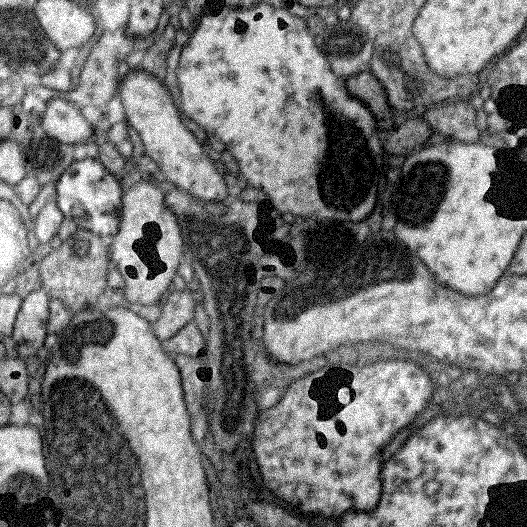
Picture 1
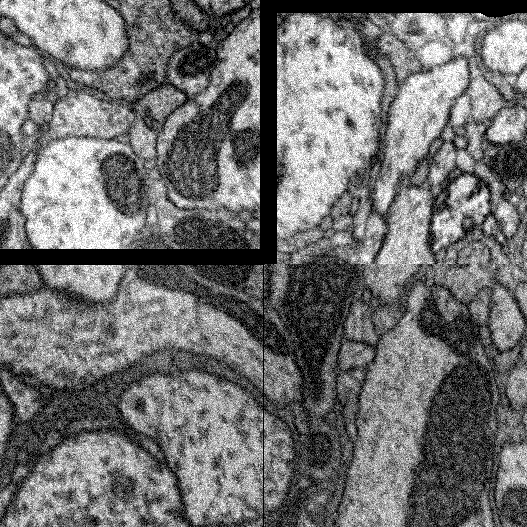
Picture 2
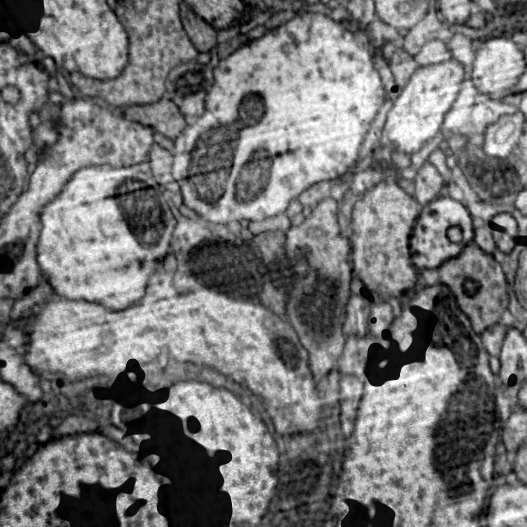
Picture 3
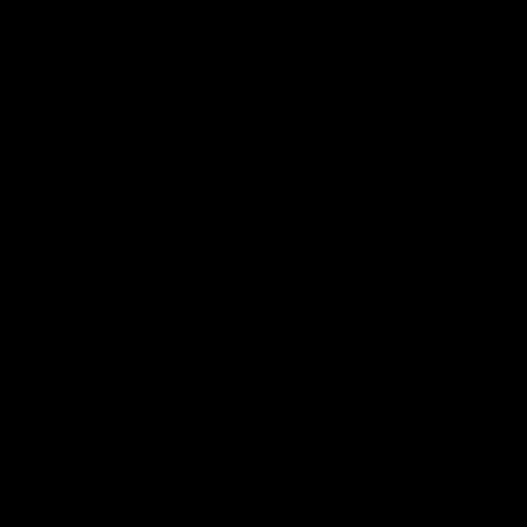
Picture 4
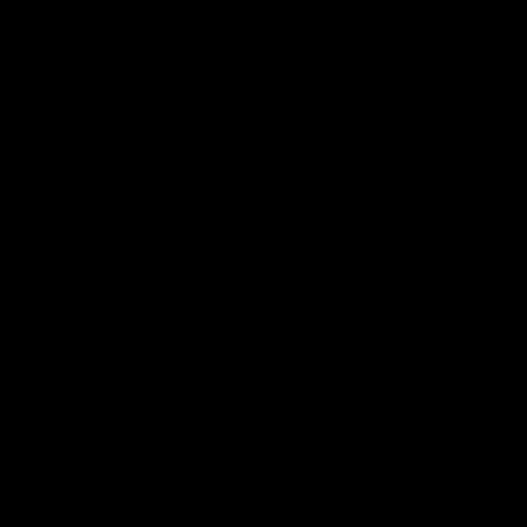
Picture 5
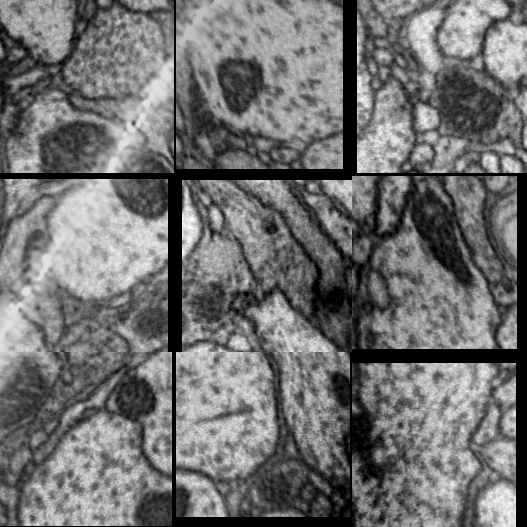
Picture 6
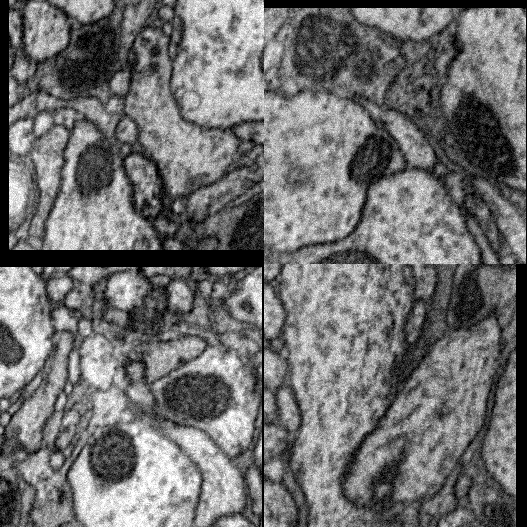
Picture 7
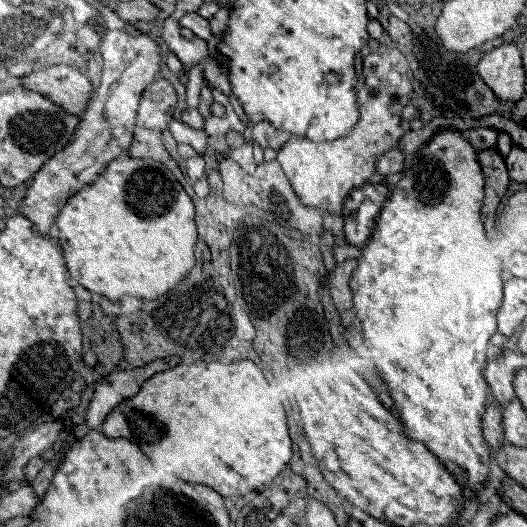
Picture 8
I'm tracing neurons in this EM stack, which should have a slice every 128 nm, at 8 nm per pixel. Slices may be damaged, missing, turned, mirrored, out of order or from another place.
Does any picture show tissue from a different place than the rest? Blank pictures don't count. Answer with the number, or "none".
none

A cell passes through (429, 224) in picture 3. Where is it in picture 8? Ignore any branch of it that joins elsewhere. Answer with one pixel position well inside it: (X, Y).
(359, 212)

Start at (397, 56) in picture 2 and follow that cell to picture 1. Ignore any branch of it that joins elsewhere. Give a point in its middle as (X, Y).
(154, 62)

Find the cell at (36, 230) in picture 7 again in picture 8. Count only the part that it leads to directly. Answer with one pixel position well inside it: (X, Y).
(497, 180)

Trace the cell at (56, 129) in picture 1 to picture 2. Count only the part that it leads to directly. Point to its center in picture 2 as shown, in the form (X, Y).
(501, 132)

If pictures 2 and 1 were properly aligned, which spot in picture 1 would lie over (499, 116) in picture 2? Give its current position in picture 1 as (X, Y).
(66, 97)

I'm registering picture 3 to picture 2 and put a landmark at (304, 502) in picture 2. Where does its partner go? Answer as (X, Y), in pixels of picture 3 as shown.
(288, 524)

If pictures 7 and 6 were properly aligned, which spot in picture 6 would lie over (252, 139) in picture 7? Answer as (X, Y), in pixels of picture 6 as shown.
(275, 147)

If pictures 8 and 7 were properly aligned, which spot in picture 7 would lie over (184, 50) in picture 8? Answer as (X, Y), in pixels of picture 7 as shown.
(72, 317)

